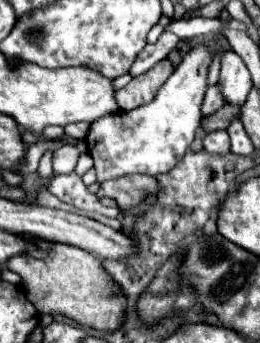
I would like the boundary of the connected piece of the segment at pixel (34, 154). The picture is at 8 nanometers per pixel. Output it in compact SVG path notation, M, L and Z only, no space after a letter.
M40 141L35 144L32 144L26 153L26 162L22 164L17 171L16 174L27 175L29 173L37 171L39 166L39 161L43 154L46 151L54 152L58 148L66 145L65 141Z

